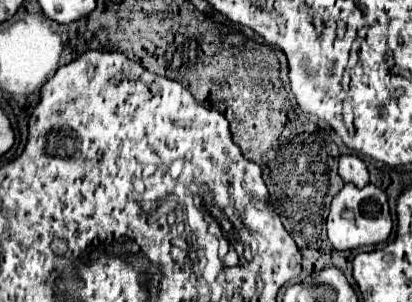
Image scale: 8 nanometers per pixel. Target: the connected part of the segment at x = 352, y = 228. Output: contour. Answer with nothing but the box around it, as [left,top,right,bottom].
[326,183,392,251]

